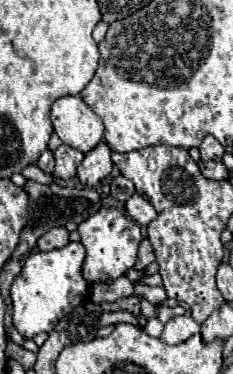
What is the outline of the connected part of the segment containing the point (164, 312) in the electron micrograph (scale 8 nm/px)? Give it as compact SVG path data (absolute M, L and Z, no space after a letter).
M157 306L157 312L159 312L159 320L163 322L163 324L167 324L173 316L177 316L177 314L185 314L185 310L181 308L181 306L175 306L175 308L167 308L167 306Z

